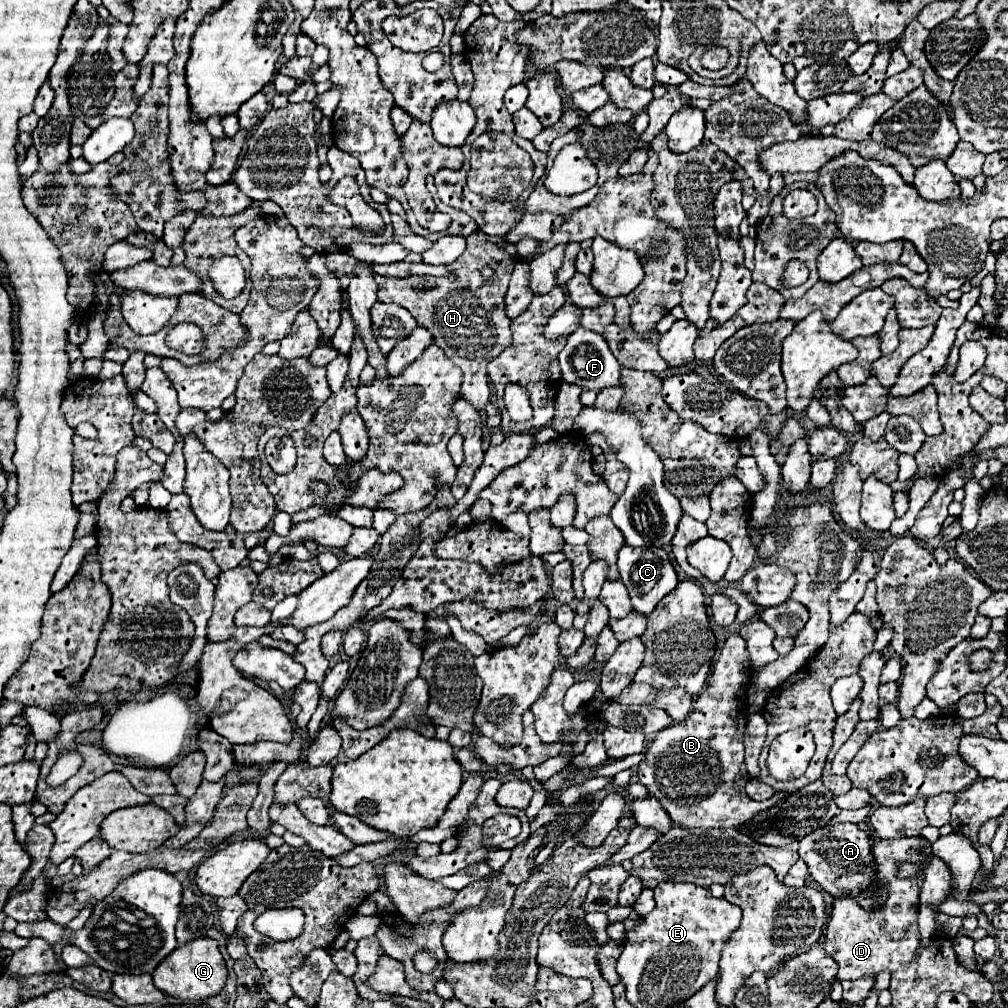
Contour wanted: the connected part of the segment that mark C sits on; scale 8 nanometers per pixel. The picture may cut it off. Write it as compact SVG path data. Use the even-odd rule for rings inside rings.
M623 545L619 551L617 567L621 573L621 581L625 583L625 587L629 591L633 611L641 613L641 615L649 615L657 607L657 603L667 593L671 593L679 583L677 573L669 561L669 555L663 547L639 547L639 549L635 549L635 547Z

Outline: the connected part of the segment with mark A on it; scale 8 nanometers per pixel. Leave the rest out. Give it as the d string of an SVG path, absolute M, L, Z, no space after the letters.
M831 823L825 829L817 829L809 835L805 835L799 843L799 857L807 863L811 877L833 897L841 897L849 893L863 909L879 909L881 903L885 903L885 889L883 893L877 893L873 889L873 851L871 851L871 839L855 825L855 823Z

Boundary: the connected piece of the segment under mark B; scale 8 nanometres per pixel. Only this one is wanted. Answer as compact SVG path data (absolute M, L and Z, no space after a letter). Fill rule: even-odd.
M733 633L721 653L719 659L713 667L713 675L703 689L703 693L697 697L693 711L689 717L681 723L675 723L661 733L657 733L651 743L645 749L645 759L639 763L639 783L643 783L651 795L655 795L663 809L669 813L669 817L679 825L679 827L699 827L699 829L713 829L713 827L739 827L753 819L759 812L776 806L779 801L783 801L789 793L777 791L771 799L757 803L747 797L745 791L737 793L733 789L733 777L737 777L737 769L741 769L741 759L743 759L743 731L747 725L747 691L751 685L751 659L747 653L745 639L737 633Z

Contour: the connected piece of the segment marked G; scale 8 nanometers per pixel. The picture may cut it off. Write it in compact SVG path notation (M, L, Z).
M203 937L203 939L195 939L189 941L181 947L177 947L173 951L173 955L169 955L153 973L153 983L157 989L161 989L163 993L171 995L171 997L179 997L179 999L209 999L213 995L217 995L225 981L229 977L229 971L225 967L223 955L219 953L217 941Z

